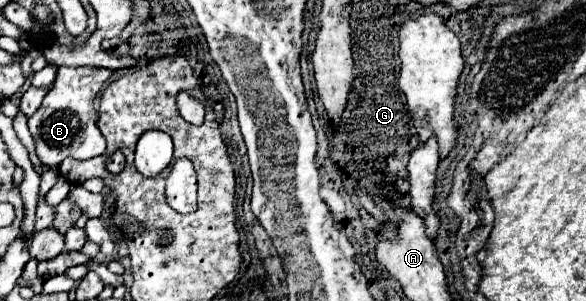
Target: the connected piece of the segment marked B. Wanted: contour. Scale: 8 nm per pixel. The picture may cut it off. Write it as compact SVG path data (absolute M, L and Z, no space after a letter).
M60 67L58 69L50 93L44 97L38 111L32 117L28 117L28 127L36 143L38 159L46 167L60 165L66 157L90 159L106 151L106 139L96 127L94 99L110 75L112 69L104 69L104 67Z

